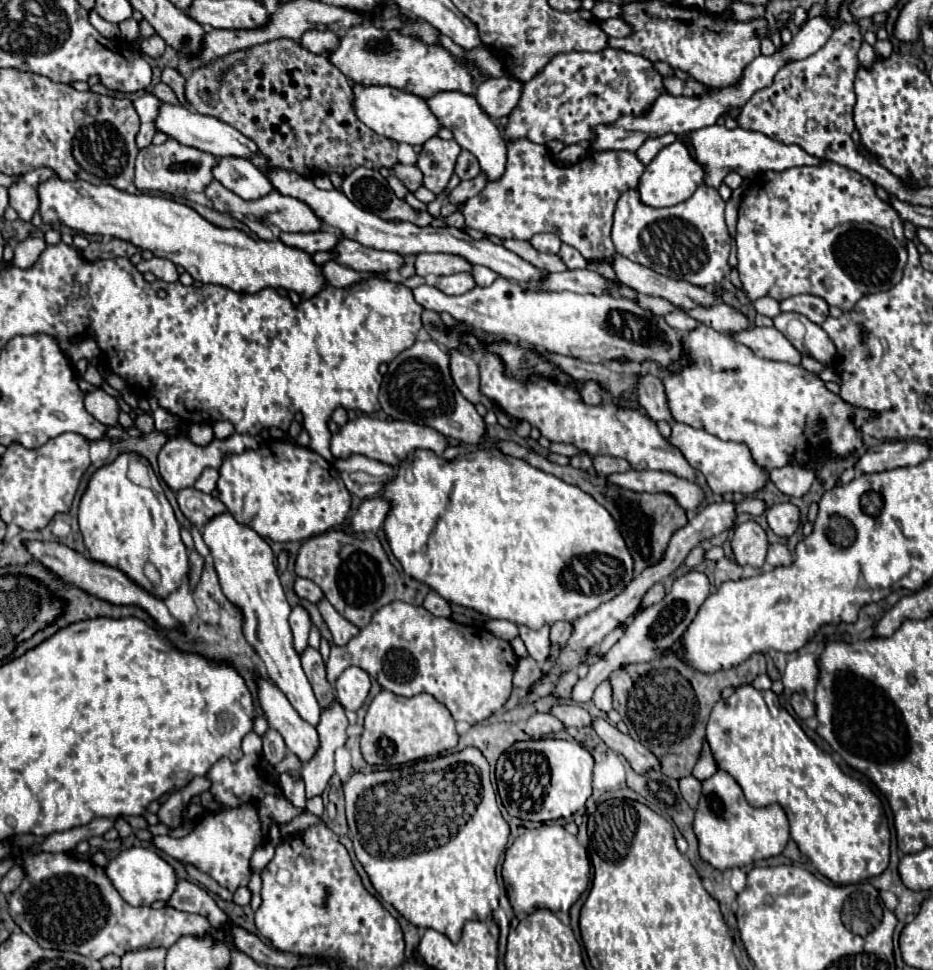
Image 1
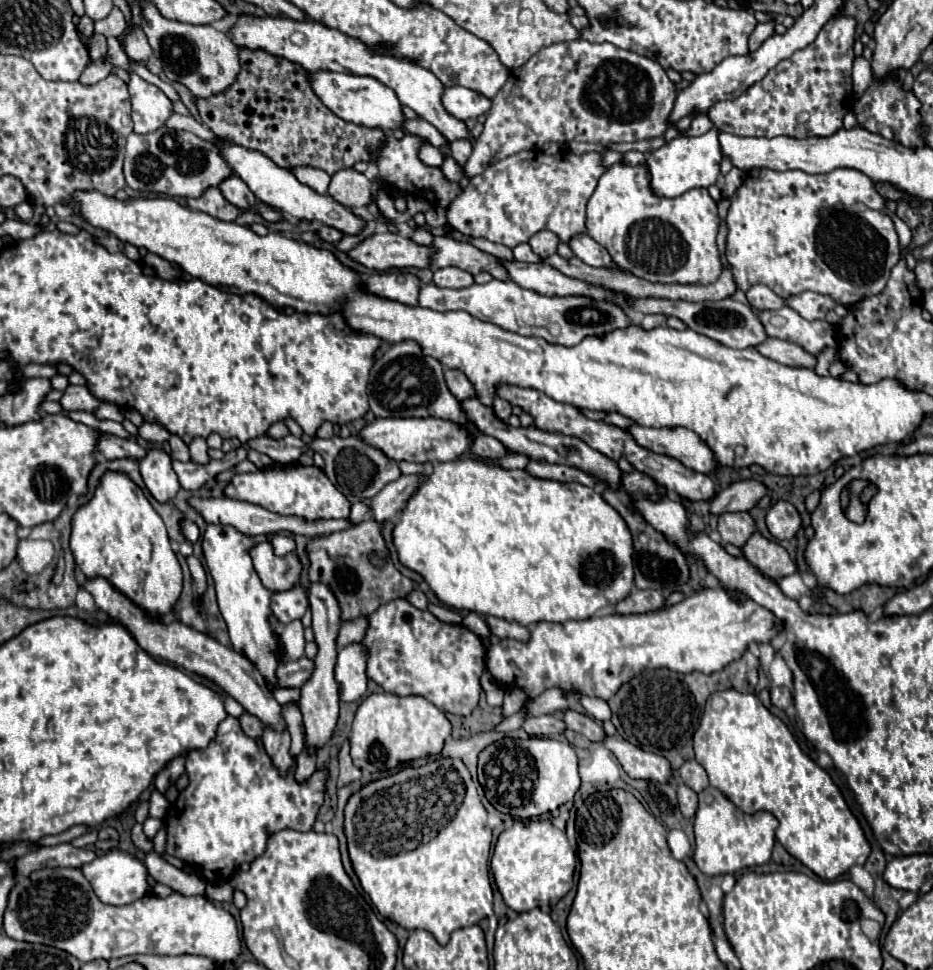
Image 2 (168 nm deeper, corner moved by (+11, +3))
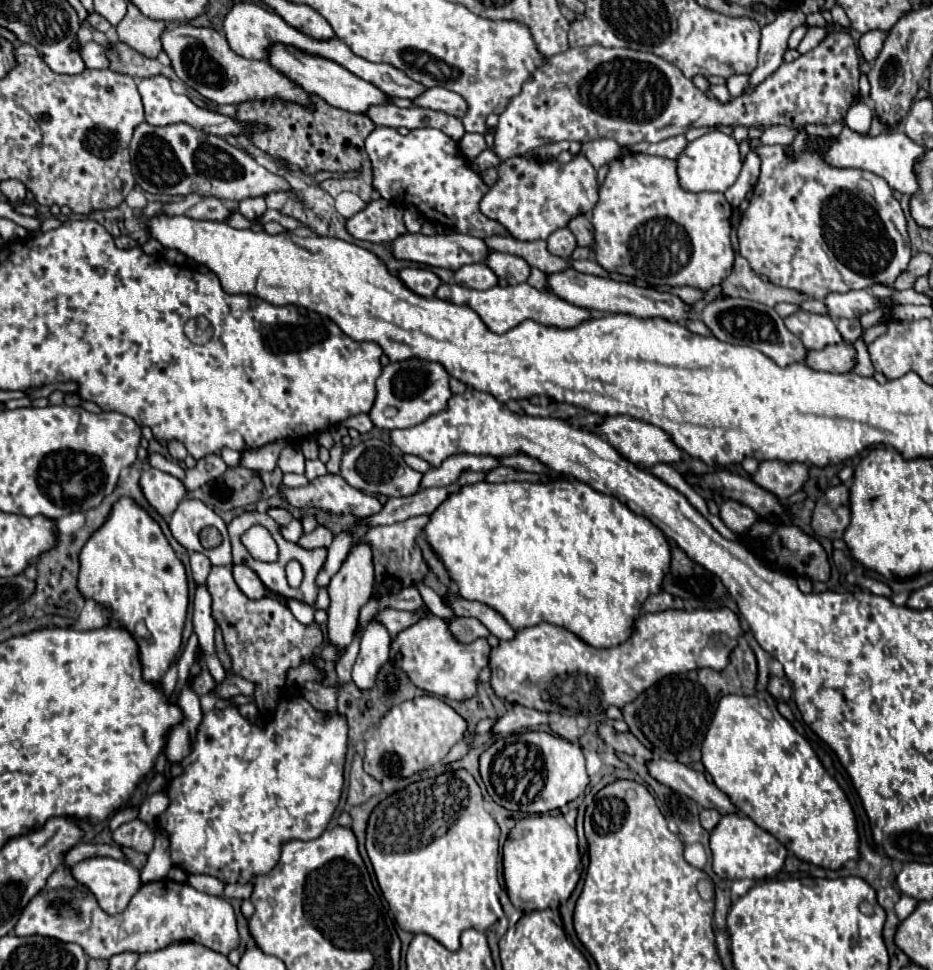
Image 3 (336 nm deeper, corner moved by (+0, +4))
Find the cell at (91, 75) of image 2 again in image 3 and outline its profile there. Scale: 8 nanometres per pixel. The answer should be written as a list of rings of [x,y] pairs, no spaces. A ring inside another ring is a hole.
[[[99,43],[85,45],[81,51],[81,57],[89,69],[107,69],[109,67],[109,61],[105,59],[105,51]]]

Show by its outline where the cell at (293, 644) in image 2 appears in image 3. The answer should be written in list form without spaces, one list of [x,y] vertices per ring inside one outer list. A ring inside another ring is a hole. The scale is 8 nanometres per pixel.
[[[287,599],[285,605],[287,605],[289,611],[295,615],[297,621],[301,621],[301,623],[305,623],[305,625],[309,625],[309,623],[313,621],[313,613],[315,613],[315,609],[309,607],[307,603],[301,603],[301,601],[297,601],[297,599]]]

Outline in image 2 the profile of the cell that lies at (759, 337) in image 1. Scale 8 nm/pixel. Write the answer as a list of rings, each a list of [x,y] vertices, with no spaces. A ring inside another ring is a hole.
[[[766,338],[758,346],[754,346],[762,356],[776,360],[786,366],[804,366],[804,368],[814,368],[816,366],[816,356],[810,356],[806,350],[798,348],[796,344],[790,344],[786,340],[778,338]]]

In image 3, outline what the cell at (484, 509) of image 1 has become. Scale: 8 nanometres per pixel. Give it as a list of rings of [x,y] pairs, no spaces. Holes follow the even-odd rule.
[[[561,479],[561,481],[549,481],[549,483],[523,481],[523,483],[499,483],[499,485],[479,481],[475,485],[461,487],[457,495],[449,495],[449,499],[441,503],[437,511],[431,513],[431,519],[425,527],[425,537],[435,549],[435,553],[443,559],[451,579],[459,585],[461,597],[485,603],[487,607],[495,609],[517,631],[539,625],[539,623],[551,623],[575,633],[581,641],[585,641],[587,645],[595,649],[615,647],[619,643],[625,643],[631,637],[631,633],[635,631],[635,619],[641,615],[641,605],[645,603],[647,597],[661,593],[663,577],[667,575],[671,567],[671,545],[659,527],[655,527],[649,519],[629,511],[629,507],[625,507],[617,497],[599,493],[587,483],[581,483],[579,479]]]

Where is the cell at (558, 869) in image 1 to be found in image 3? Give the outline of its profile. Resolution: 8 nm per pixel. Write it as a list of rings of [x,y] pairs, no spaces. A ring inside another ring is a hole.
[[[531,815],[525,819],[519,819],[517,825],[509,831],[507,841],[503,845],[502,854],[503,877],[507,895],[511,903],[517,909],[523,911],[535,911],[535,909],[557,909],[561,901],[567,901],[573,893],[579,877],[581,877],[581,857],[577,851],[577,833],[575,827],[571,827],[563,815]]]

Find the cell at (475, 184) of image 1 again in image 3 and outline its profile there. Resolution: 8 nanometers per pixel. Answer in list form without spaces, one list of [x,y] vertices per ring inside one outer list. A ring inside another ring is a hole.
[[[835,31],[827,39],[823,39],[815,49],[801,55],[791,63],[783,63],[769,79],[765,79],[751,95],[733,97],[729,103],[721,103],[717,99],[707,97],[699,91],[691,79],[687,79],[677,67],[669,61],[643,51],[633,49],[607,49],[607,47],[573,47],[561,55],[549,57],[547,63],[535,71],[533,81],[525,83],[523,91],[513,97],[505,113],[499,117],[497,133],[495,133],[495,147],[493,151],[501,159],[509,159],[515,155],[527,155],[531,149],[555,143],[555,141],[577,141],[587,143],[593,139],[609,137],[615,139],[619,145],[633,145],[633,143],[657,143],[669,139],[679,133],[687,133],[693,127],[703,125],[757,125],[757,127],[771,127],[771,125],[789,125],[801,127],[807,123],[813,125],[831,125],[845,117],[849,107],[859,99],[859,55],[857,45],[853,43],[847,31]]]

